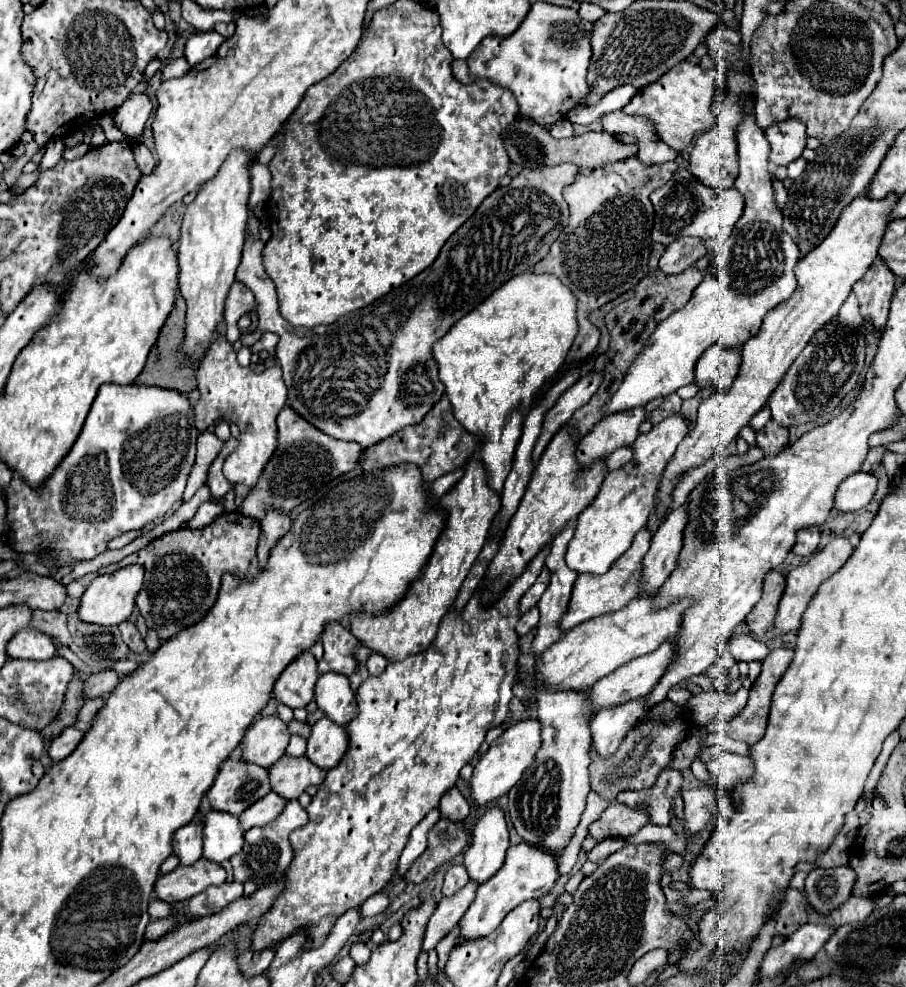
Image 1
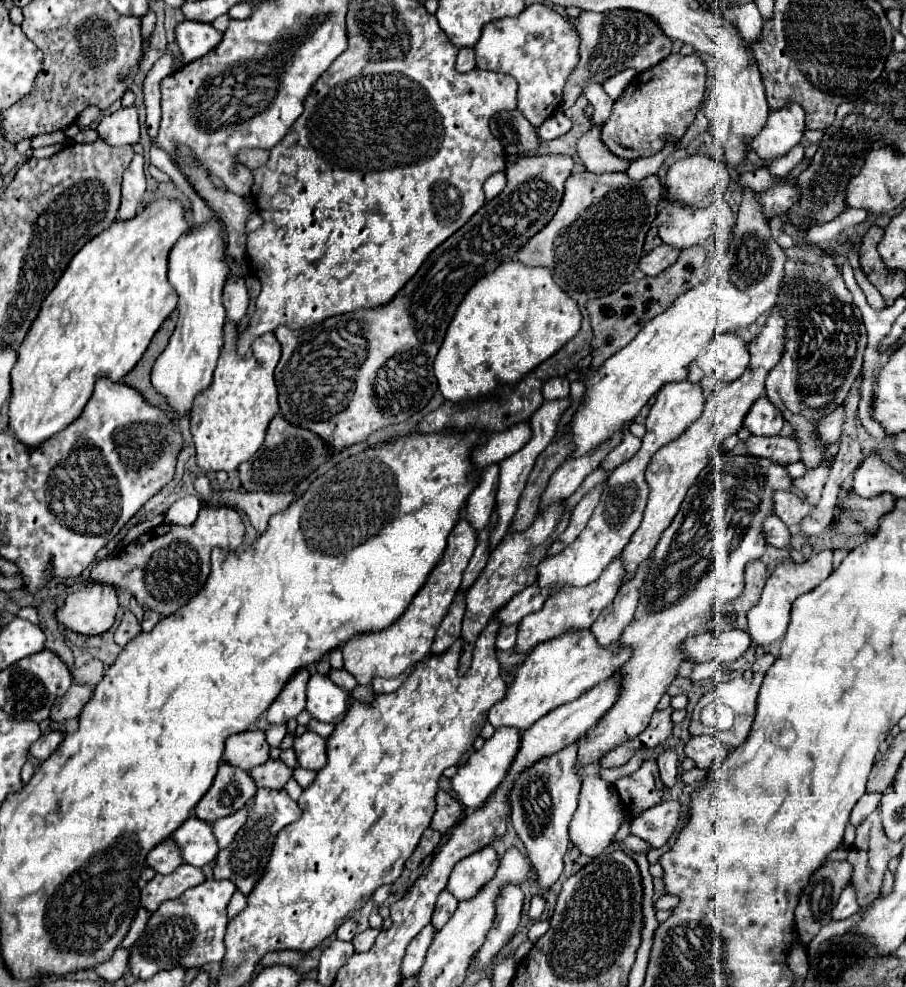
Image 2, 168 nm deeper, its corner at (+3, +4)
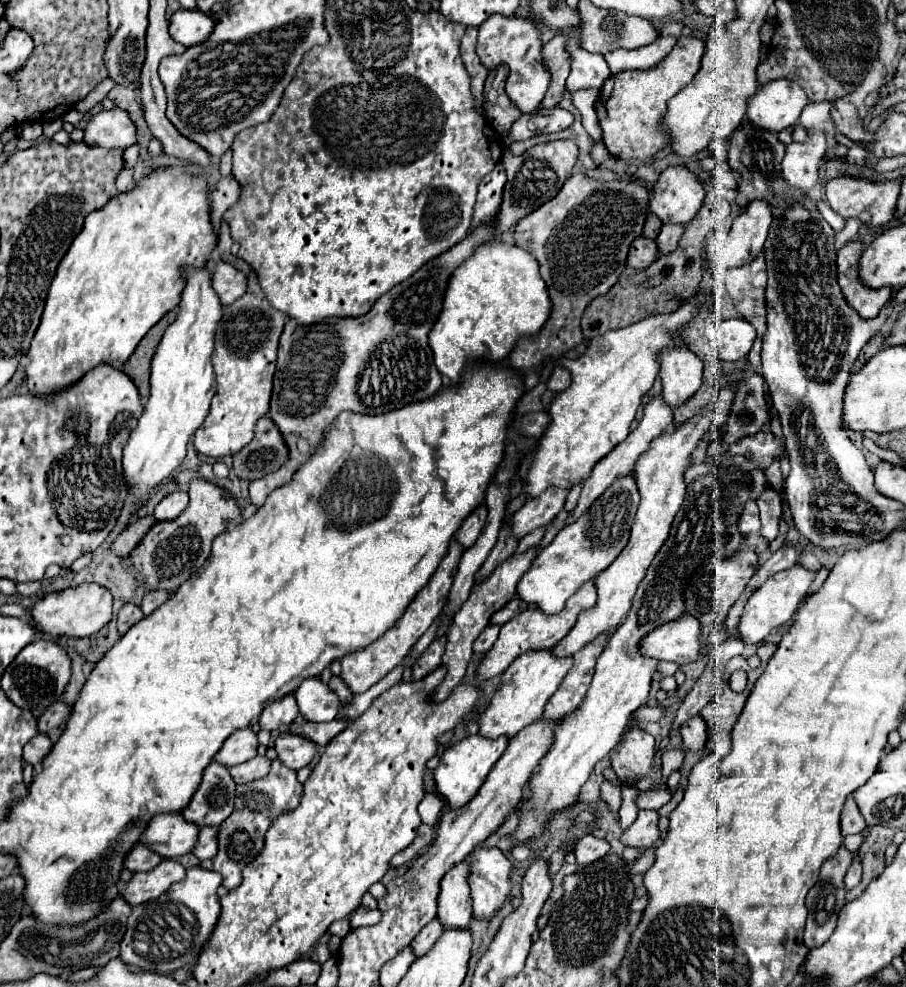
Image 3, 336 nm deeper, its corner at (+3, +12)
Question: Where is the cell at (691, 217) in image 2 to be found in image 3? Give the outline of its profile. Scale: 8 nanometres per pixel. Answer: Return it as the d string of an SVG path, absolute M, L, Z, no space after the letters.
M685 224L683 226L663 226L659 236L657 236L657 248L659 248L659 256L665 256L665 254L671 254L675 248L677 248L677 242L679 242L679 236L683 234L685 230Z

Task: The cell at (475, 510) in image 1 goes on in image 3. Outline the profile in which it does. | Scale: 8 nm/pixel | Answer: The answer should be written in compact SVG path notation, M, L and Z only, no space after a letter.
M451 540L449 542L449 550L447 554L443 556L437 572L433 574L433 578L429 580L429 584L417 594L417 598L407 606L405 614L395 622L393 628L389 628L383 636L379 636L373 644L369 644L367 648L363 650L357 650L353 654L347 654L343 660L341 660L341 680L347 684L347 688L353 692L353 694L363 694L367 692L373 684L377 684L381 678L385 678L393 668L397 668L403 658L411 652L411 648L415 646L415 642L427 632L427 628L433 624L433 620L441 614L443 606L445 606L445 598L449 596L449 590L453 586L453 576L457 572L457 564L459 564L459 558L463 554L463 548L459 542Z

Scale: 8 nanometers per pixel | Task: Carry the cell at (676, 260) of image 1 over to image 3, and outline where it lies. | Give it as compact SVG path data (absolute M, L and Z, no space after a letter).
M635 238L629 246L629 256L627 256L627 266L629 268L637 268L637 270L643 270L647 268L651 262L655 262L657 258L657 244L655 240L649 240L649 238Z

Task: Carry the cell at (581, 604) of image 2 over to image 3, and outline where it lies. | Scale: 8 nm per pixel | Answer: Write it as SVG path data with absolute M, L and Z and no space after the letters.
M587 582L585 586L581 586L581 590L577 590L577 594L573 594L565 606L565 610L561 610L561 614L553 614L553 616L547 616L547 614L541 614L541 610L537 608L529 608L521 614L517 614L515 618L511 618L507 624L501 626L501 634L495 642L495 646L485 654L485 658L481 660L475 676L479 680L489 680L497 674L501 674L519 654L527 652L527 650L551 650L559 640L563 640L567 636L567 632L573 628L575 620L577 620L577 614L589 606L593 606L593 602L597 600L597 592L595 592L595 586L593 582Z

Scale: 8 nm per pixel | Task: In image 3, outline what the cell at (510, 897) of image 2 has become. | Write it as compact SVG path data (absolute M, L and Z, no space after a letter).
M479 844L467 858L469 890L477 920L489 920L509 900L511 862L497 846Z

